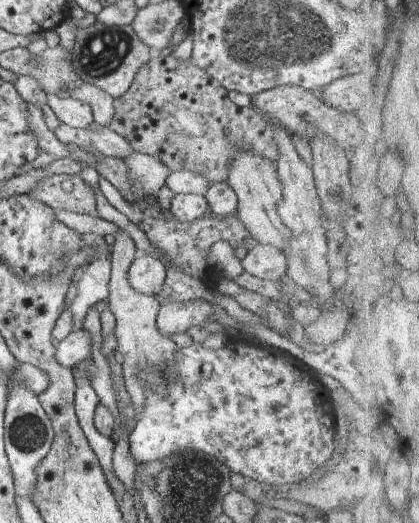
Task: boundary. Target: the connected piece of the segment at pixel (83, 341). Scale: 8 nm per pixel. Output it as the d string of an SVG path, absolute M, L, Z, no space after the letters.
M84 328L82 331L71 332L66 339L57 343L56 357L62 367L75 368L82 361L92 356L91 335Z

